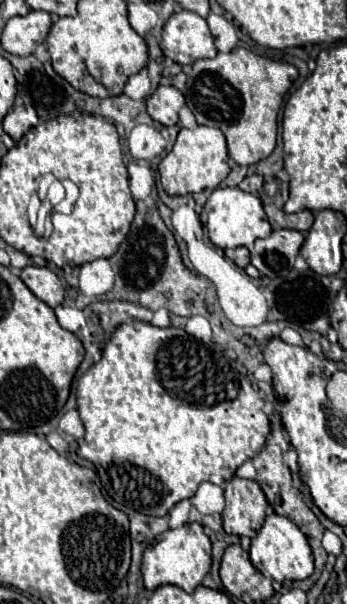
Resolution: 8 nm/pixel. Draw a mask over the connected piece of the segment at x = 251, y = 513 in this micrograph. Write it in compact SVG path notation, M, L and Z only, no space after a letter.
M233 478L225 484L223 528L227 534L253 538L263 526L267 498L255 480Z

